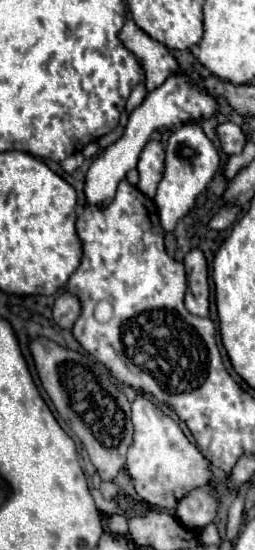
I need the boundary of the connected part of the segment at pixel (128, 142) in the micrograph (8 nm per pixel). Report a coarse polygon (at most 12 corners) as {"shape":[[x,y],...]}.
{"shape":[[167,78],[87,170],[87,204],[111,204],[155,130],[203,120],[217,100]]}

